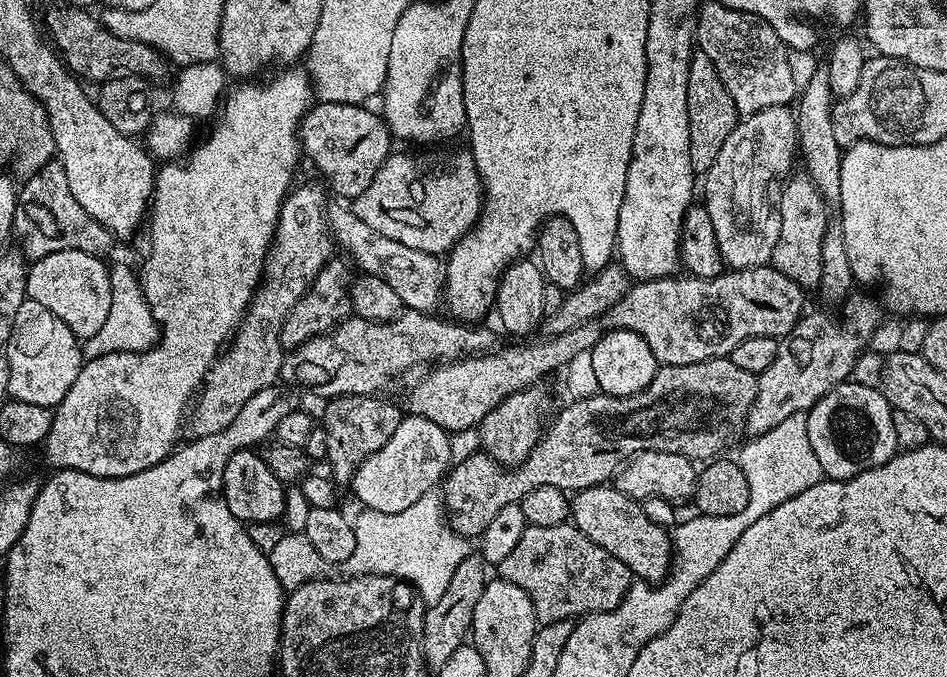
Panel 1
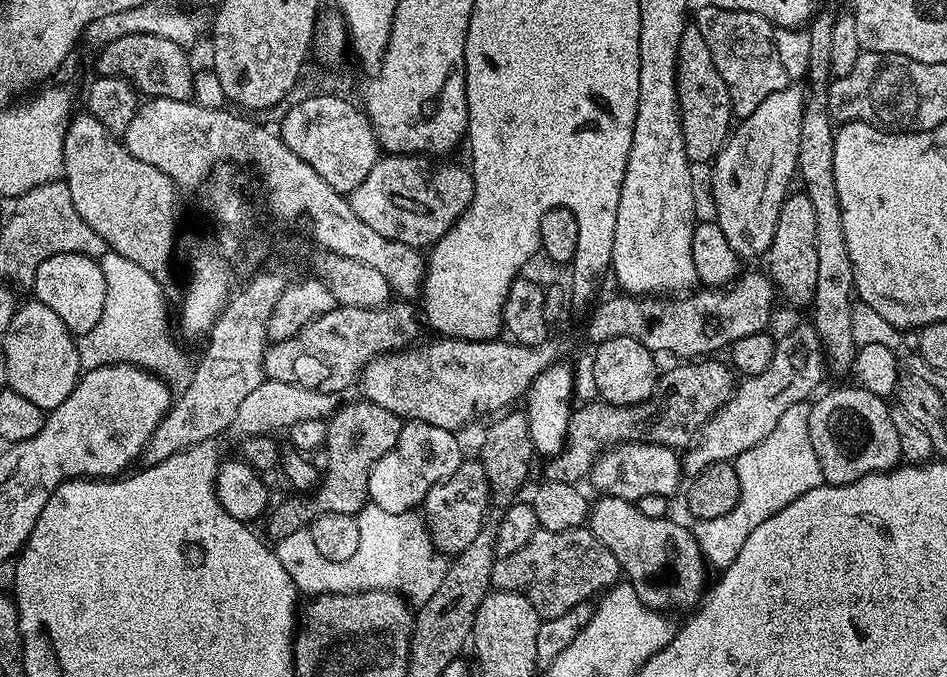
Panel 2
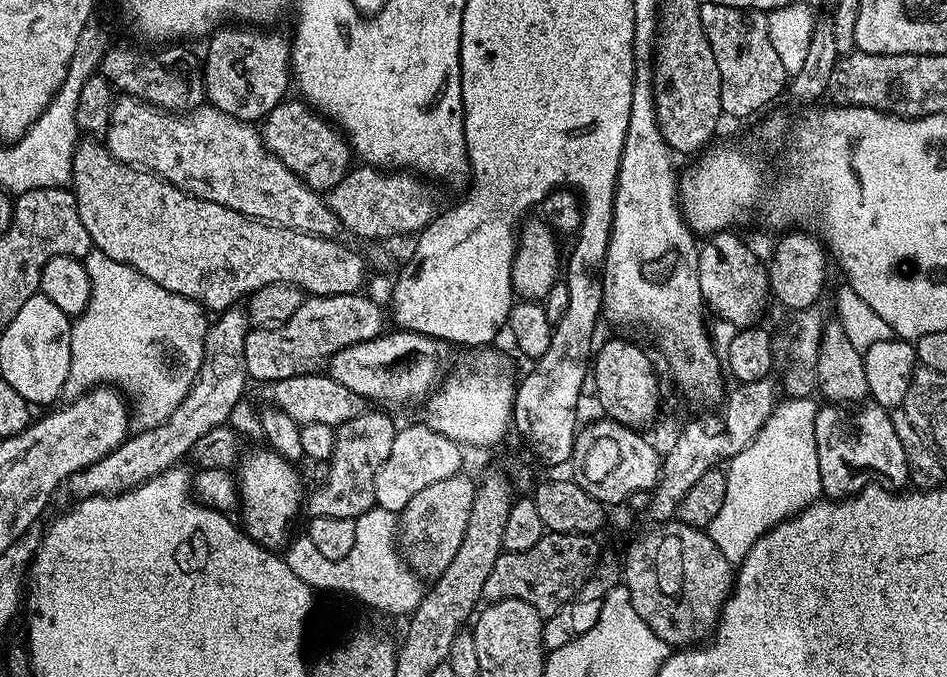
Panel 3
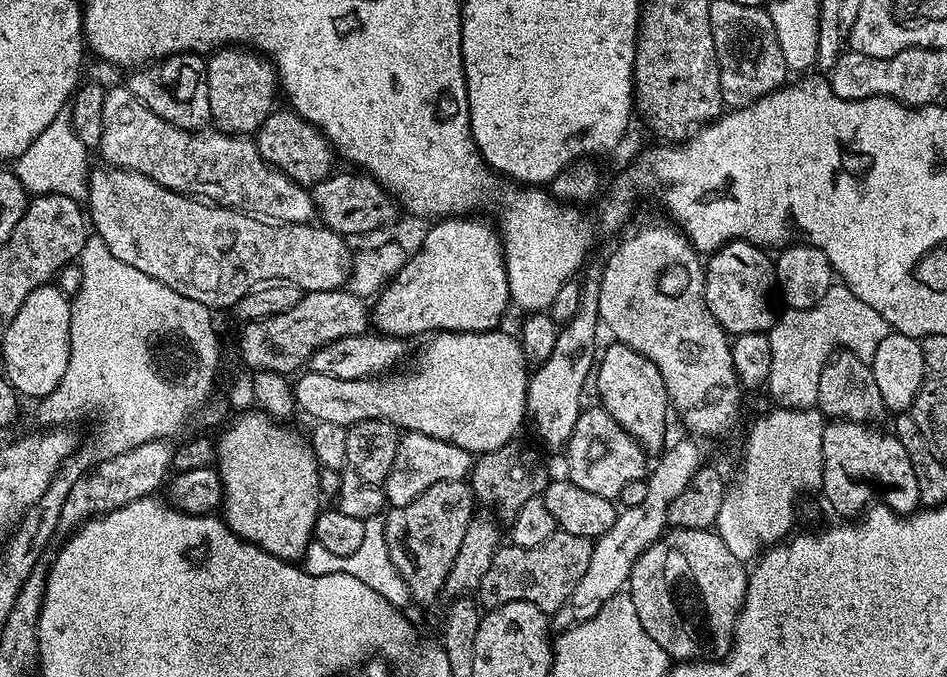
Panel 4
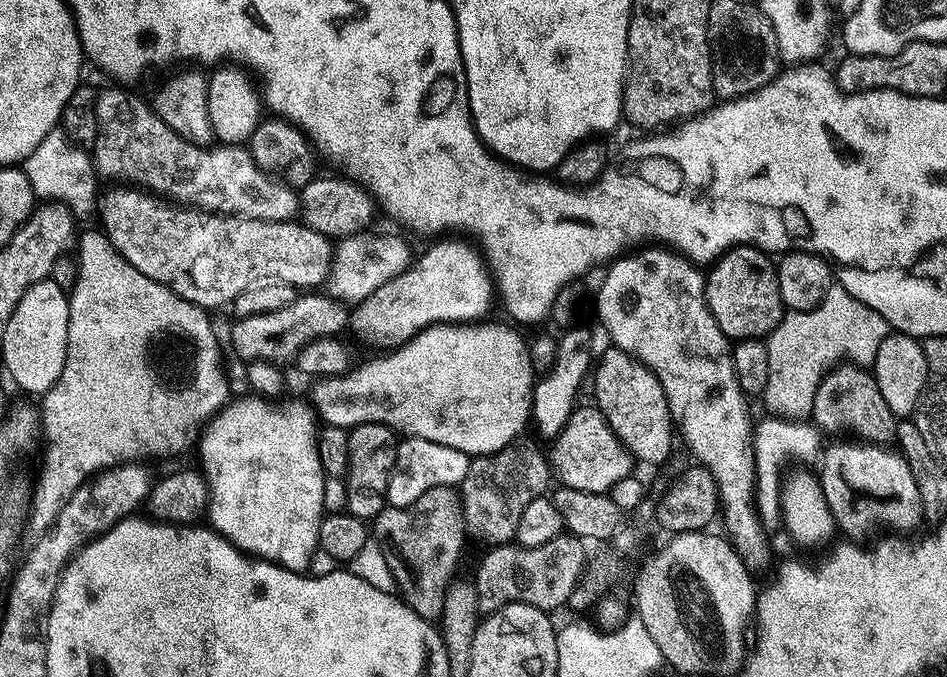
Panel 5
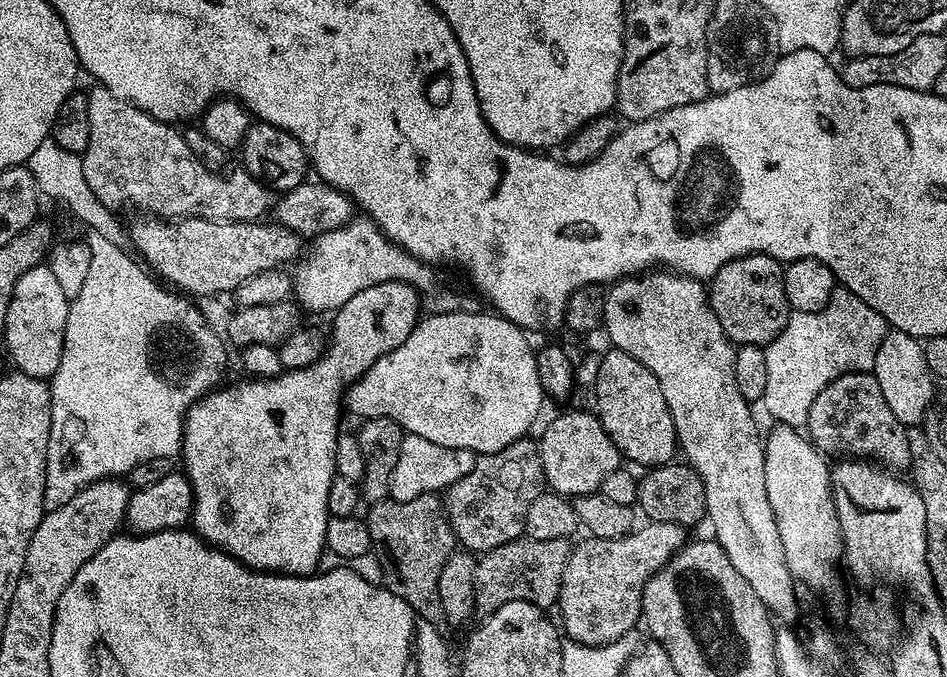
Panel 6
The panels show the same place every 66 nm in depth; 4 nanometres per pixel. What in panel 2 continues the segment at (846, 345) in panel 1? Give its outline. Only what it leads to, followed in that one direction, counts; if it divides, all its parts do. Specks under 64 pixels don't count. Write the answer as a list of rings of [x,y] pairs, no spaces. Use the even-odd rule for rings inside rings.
[[[805,322],[784,337],[781,335],[776,341],[770,366],[766,366],[762,374],[743,377],[731,398],[704,423],[700,435],[683,453],[683,471],[693,477],[711,464],[723,460],[735,461],[736,457],[750,450],[750,446],[762,442],[762,438],[766,438],[766,434],[778,426],[782,414],[786,414],[790,406],[808,400],[811,392],[823,382],[824,372],[826,373],[824,347],[811,323]]]

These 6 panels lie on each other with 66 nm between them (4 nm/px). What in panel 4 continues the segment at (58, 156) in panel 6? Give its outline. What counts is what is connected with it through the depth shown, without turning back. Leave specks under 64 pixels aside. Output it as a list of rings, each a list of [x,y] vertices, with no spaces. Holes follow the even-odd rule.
[[[65,110],[38,134],[31,146],[14,161],[14,173],[28,194],[45,196],[51,192],[62,194],[66,198],[84,202],[88,198],[88,164],[89,149],[78,142],[78,134],[74,134],[72,113]]]

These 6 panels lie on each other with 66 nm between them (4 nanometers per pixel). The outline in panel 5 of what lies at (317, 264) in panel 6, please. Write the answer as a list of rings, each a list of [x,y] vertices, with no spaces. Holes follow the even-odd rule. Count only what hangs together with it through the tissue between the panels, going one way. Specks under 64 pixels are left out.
[[[365,230],[354,236],[343,237],[335,245],[332,267],[326,279],[326,292],[333,300],[355,306],[365,300],[378,286],[386,286],[390,278],[398,278],[414,263],[414,251],[400,236],[383,236],[380,232]]]

